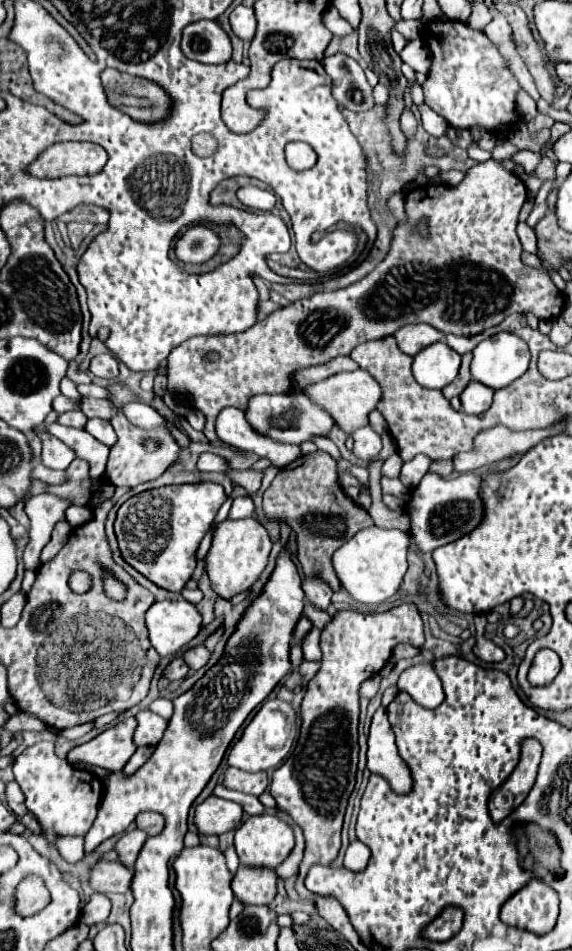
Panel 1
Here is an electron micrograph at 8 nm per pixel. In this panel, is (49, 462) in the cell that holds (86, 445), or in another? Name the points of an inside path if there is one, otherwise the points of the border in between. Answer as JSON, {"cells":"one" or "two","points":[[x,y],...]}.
{"cells":"two","points":[[37,430],[48,431],[50,434],[53,434],[53,437],[59,438],[76,453],[77,457]]}

